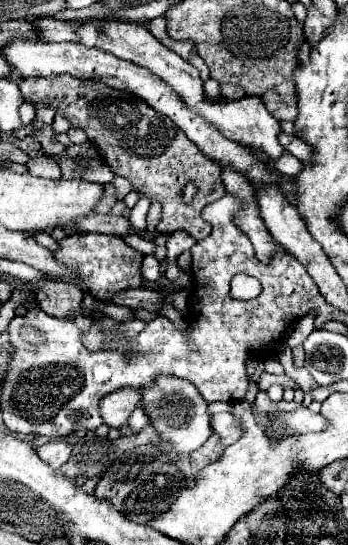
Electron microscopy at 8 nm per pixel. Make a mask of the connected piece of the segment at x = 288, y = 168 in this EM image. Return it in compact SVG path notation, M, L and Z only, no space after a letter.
M283 151L283 155L273 161L273 167L275 167L281 175L287 175L287 177L295 175L295 173L301 169L301 165L303 165L303 163L301 163L297 157L291 157L291 153L287 153L287 151Z

